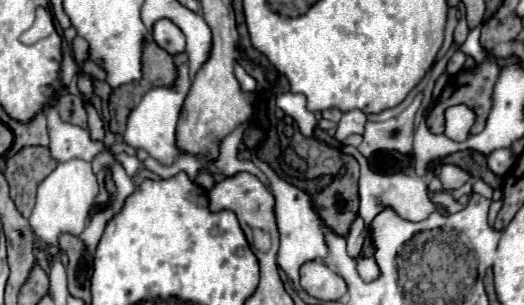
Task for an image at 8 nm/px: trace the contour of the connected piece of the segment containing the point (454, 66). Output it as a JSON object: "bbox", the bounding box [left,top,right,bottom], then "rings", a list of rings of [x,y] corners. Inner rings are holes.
{"bbox":[447,50,467,74],"rings":[[[455,50],[455,54],[451,56],[451,60],[449,60],[449,64],[447,64],[447,72],[449,72],[449,74],[457,74],[457,72],[463,68],[465,60],[467,60],[467,56],[465,56],[463,52]]]}

